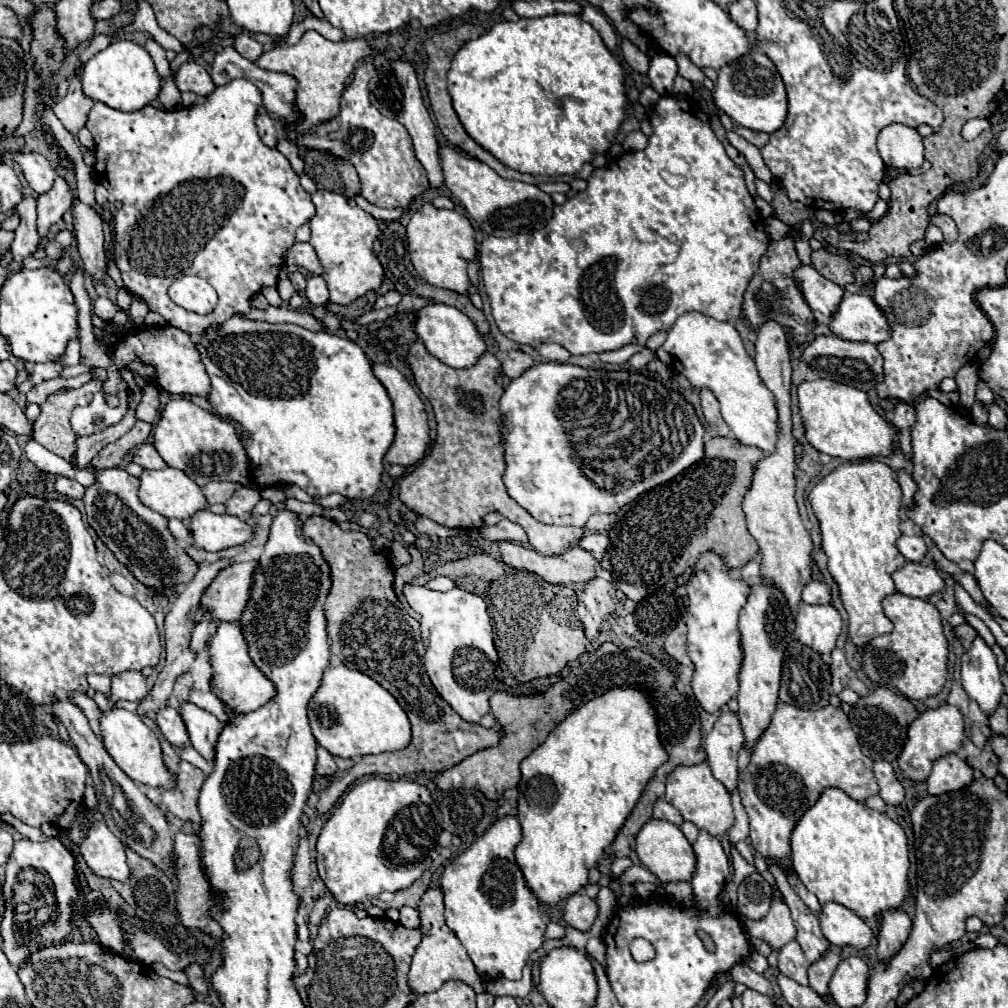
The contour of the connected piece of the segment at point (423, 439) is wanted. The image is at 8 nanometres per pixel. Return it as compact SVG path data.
M374 365L374 375L382 381L382 385L386 387L392 403L394 403L394 421L396 421L396 437L394 443L390 447L390 451L386 453L386 461L388 463L396 463L402 467L410 467L416 461L420 461L428 449L430 443L430 429L428 429L428 415L426 415L426 407L420 399L420 395L414 391L412 383L394 367L388 365Z

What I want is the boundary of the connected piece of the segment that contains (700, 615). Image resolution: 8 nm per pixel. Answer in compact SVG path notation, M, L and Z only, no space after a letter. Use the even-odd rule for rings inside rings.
M708 551L704 553L686 583L688 589L688 655L696 665L692 689L698 703L708 711L720 711L738 693L738 673L742 667L742 645L738 631L738 613L750 595L750 583L732 575L724 557Z

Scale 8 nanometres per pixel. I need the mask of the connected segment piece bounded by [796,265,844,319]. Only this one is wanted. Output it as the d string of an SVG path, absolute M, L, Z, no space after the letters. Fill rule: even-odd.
M802 265L796 269L796 279L802 283L802 291L810 307L814 311L824 313L828 319L834 317L842 301L844 289L838 283L822 277L814 267L808 267L808 265Z

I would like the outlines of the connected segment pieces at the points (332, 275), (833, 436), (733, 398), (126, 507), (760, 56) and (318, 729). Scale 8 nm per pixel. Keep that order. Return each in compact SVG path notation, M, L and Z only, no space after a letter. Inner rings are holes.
M316 191L312 201L316 205L316 215L310 219L310 245L314 247L324 269L322 277L328 285L330 301L336 305L350 305L352 301L364 297L368 291L378 291L382 285L384 269L378 257L372 253L372 243L378 237L376 219L362 211L358 205L350 205L348 199L338 193Z
M832 379L804 381L798 387L798 405L806 421L806 441L820 453L858 461L866 457L890 457L898 439L898 429L888 423L872 405L864 391L836 383Z
M684 313L674 327L668 331L668 337L664 341L664 345L656 351L658 359L664 361L666 365L674 367L676 363L682 365L682 375L696 387L708 387L714 391L714 395L718 397L720 405L722 405L722 419L728 423L728 427L732 429L732 435L744 443L744 445L754 445L760 447L766 455L776 451L776 441L778 441L778 409L776 409L776 401L772 391L762 383L754 361L746 355L744 343L738 335L738 331L724 321L716 321L704 313Z
M120 467L100 471L94 485L84 493L86 519L114 557L128 567L142 585L152 587L158 595L170 595L178 585L186 585L194 579L198 565L176 545L174 535L168 531L168 519L140 501L138 487L140 479Z
M754 49L752 53L724 65L718 71L714 101L726 115L730 115L734 123L764 133L778 131L784 125L788 111L788 99L782 77L770 57L760 49Z
M344 663L324 671L318 691L308 703L308 719L316 741L338 757L362 757L370 753L398 751L412 739L410 721L400 703L372 677L348 669Z

